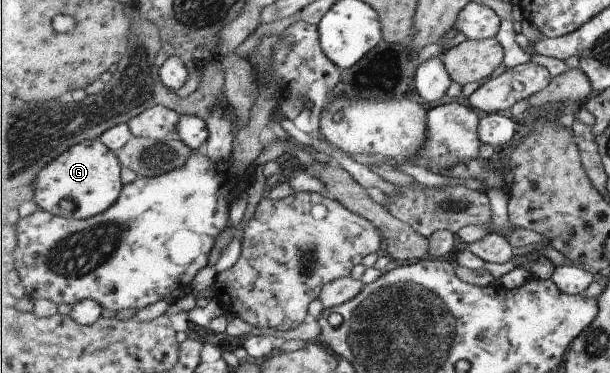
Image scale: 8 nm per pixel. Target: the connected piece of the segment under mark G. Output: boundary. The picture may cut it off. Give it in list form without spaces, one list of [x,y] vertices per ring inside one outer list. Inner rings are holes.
[[[100,139],[82,141],[80,144],[69,148],[65,153],[59,155],[51,163],[48,163],[34,179],[30,188],[24,194],[30,195],[39,208],[49,213],[66,218],[83,219],[93,217],[95,214],[103,213],[119,199],[122,192],[121,164],[110,147]]]

